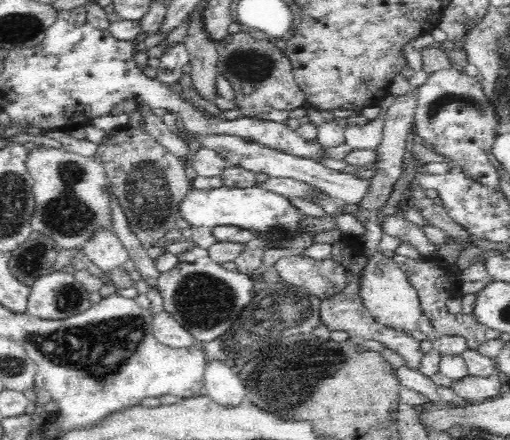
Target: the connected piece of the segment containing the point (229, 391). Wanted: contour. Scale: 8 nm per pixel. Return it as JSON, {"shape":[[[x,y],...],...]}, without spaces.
{"shape":[[[212,360],[207,365],[204,394],[224,408],[238,408],[245,396],[242,380],[221,362]]]}

